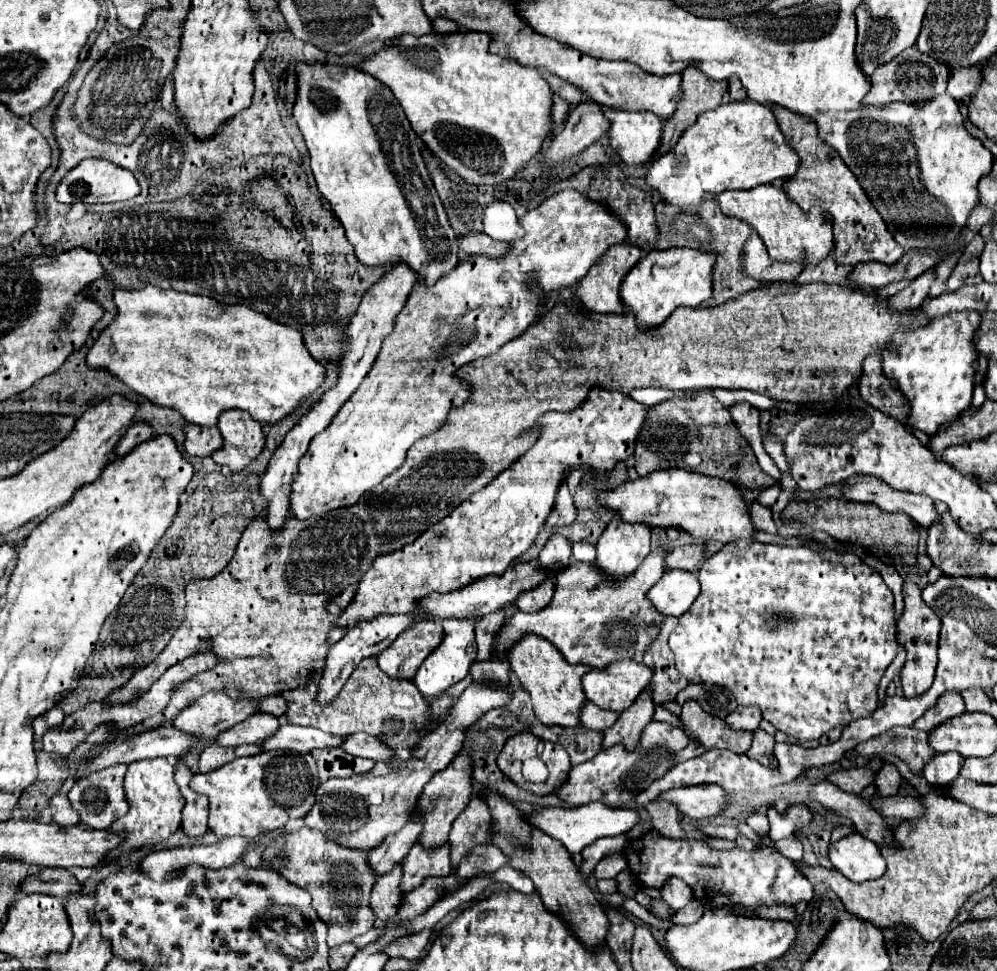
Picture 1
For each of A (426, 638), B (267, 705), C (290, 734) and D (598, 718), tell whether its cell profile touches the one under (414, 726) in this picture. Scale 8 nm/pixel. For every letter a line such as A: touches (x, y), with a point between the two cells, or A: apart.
A: touches (387, 673)
B: touches (285, 703)
C: touches (314, 726)
D: apart

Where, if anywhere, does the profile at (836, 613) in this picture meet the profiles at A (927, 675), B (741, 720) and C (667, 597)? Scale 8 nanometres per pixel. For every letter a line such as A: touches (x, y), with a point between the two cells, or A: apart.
A: touches (895, 634)
B: touches (756, 708)
C: touches (695, 598)

